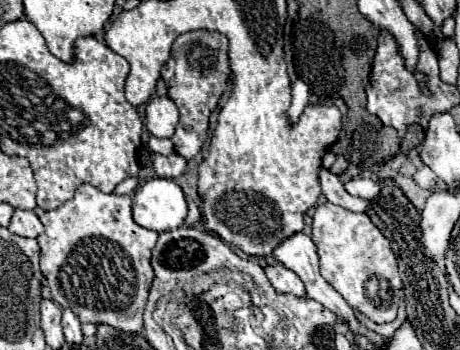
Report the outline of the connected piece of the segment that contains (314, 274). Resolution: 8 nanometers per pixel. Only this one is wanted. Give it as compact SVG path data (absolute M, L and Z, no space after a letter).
M297 232L297 234L285 238L285 240L271 252L271 256L277 258L281 264L285 264L289 270L293 270L293 272L303 280L309 298L321 302L325 308L329 308L329 310L341 314L343 318L347 318L347 320L349 320L349 330L351 330L351 332L353 332L353 330L365 330L365 334L369 334L369 328L365 328L363 324L359 324L359 322L355 320L353 308L351 308L351 306L349 306L349 304L347 304L347 302L327 284L327 282L325 282L325 278L321 278L321 274L319 274L319 256L317 256L317 248L315 248L313 240L311 240L307 234Z

